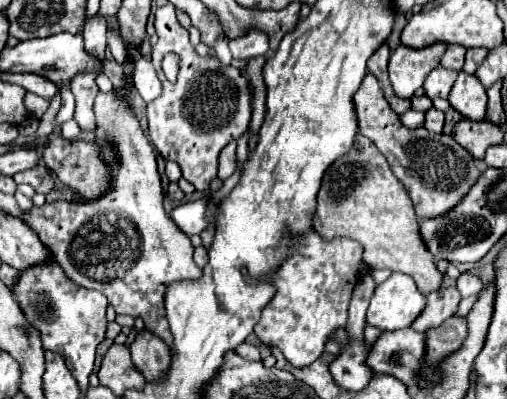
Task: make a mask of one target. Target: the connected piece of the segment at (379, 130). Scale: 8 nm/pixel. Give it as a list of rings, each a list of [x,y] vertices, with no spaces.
[[[372,74],[364,76],[364,82],[354,94],[354,110],[358,132],[370,138],[386,156],[394,176],[406,186],[418,218],[448,212],[448,208],[452,208],[452,204],[456,204],[456,200],[460,200],[460,196],[464,196],[464,192],[468,192],[468,188],[476,182],[476,176],[480,176],[478,164],[450,134],[432,134],[424,126],[414,130],[406,128],[398,114],[388,108],[382,88]]]

